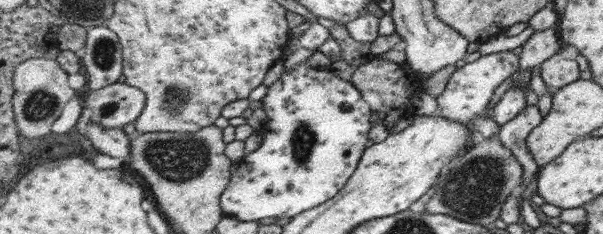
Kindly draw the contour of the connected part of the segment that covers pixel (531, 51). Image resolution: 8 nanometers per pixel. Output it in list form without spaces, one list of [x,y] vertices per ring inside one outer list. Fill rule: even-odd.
[[[556,27],[535,31],[523,45],[520,71],[541,66],[560,50],[560,36]]]

